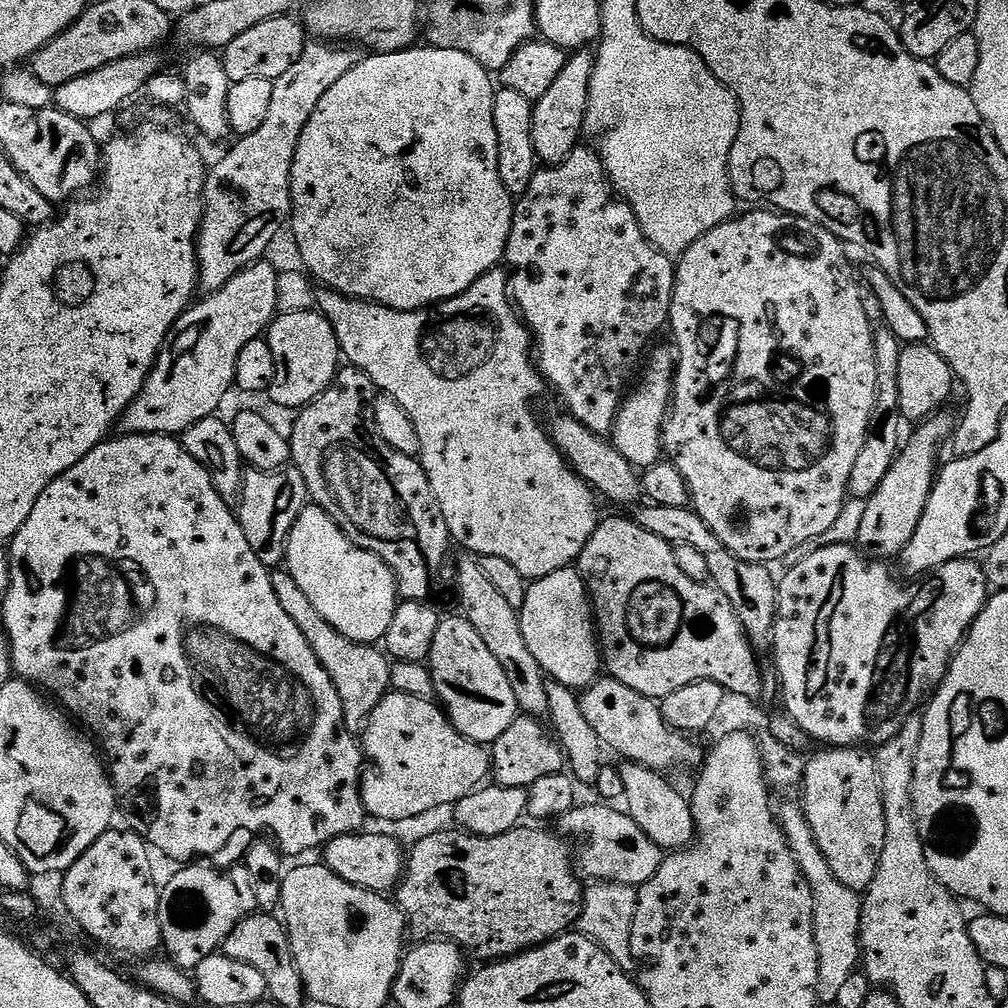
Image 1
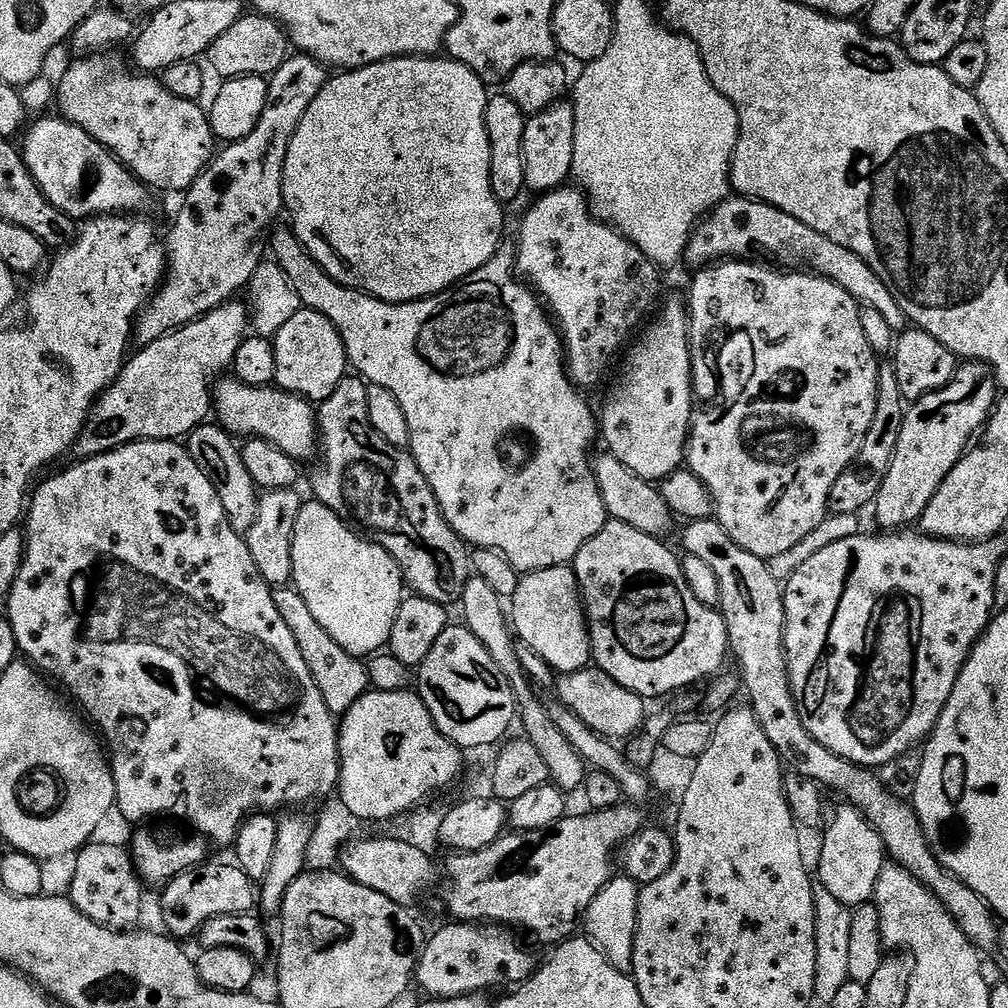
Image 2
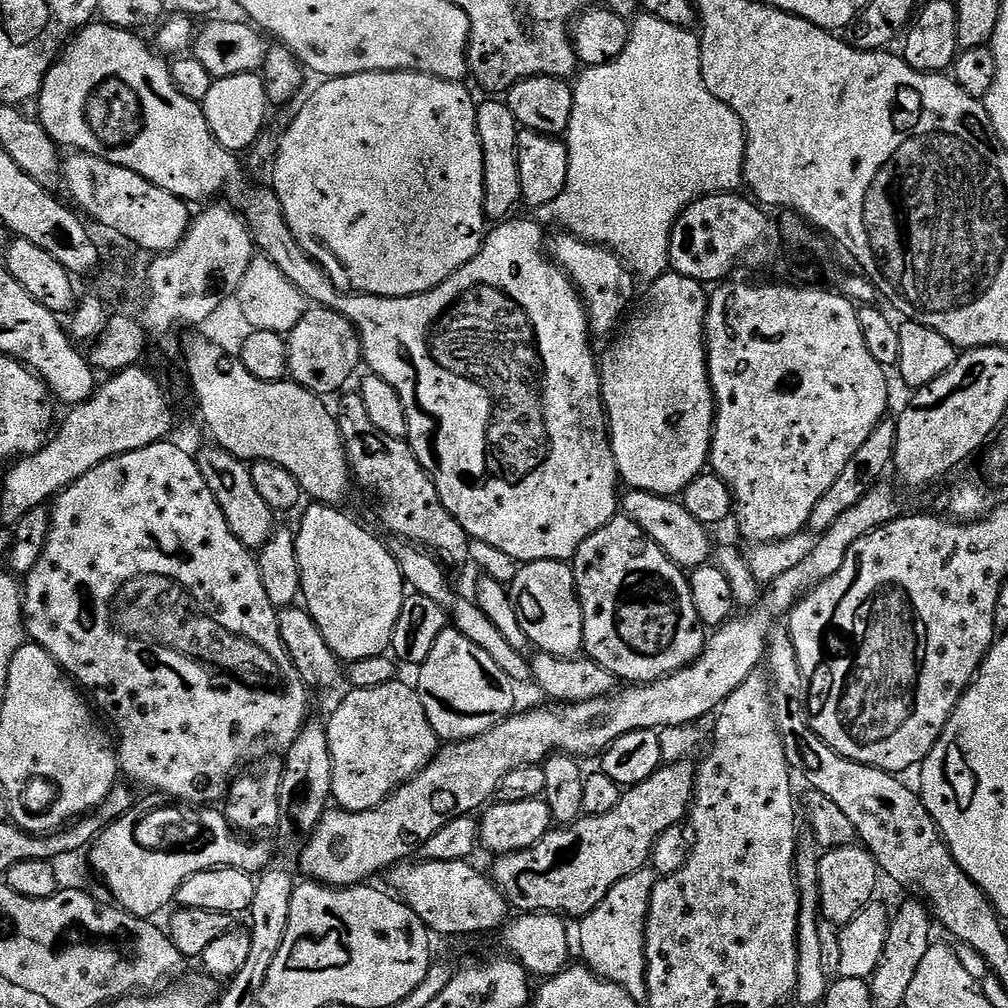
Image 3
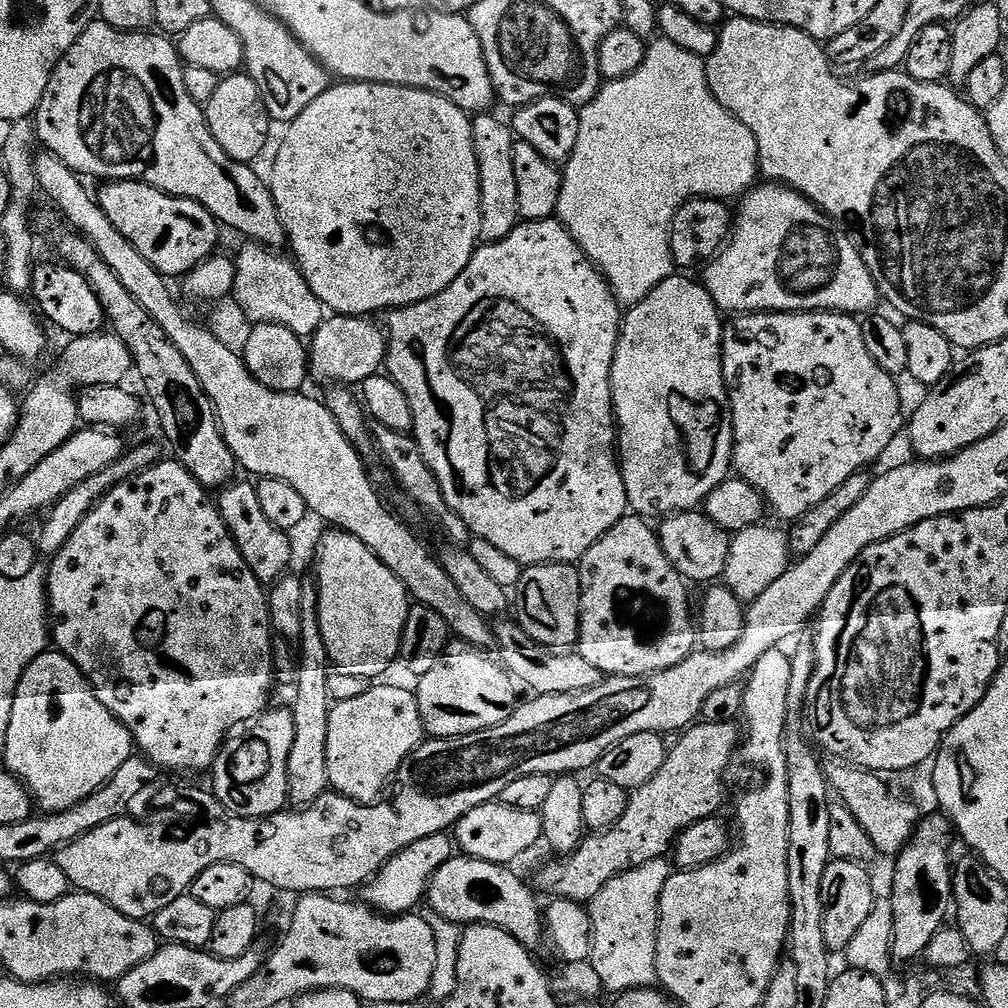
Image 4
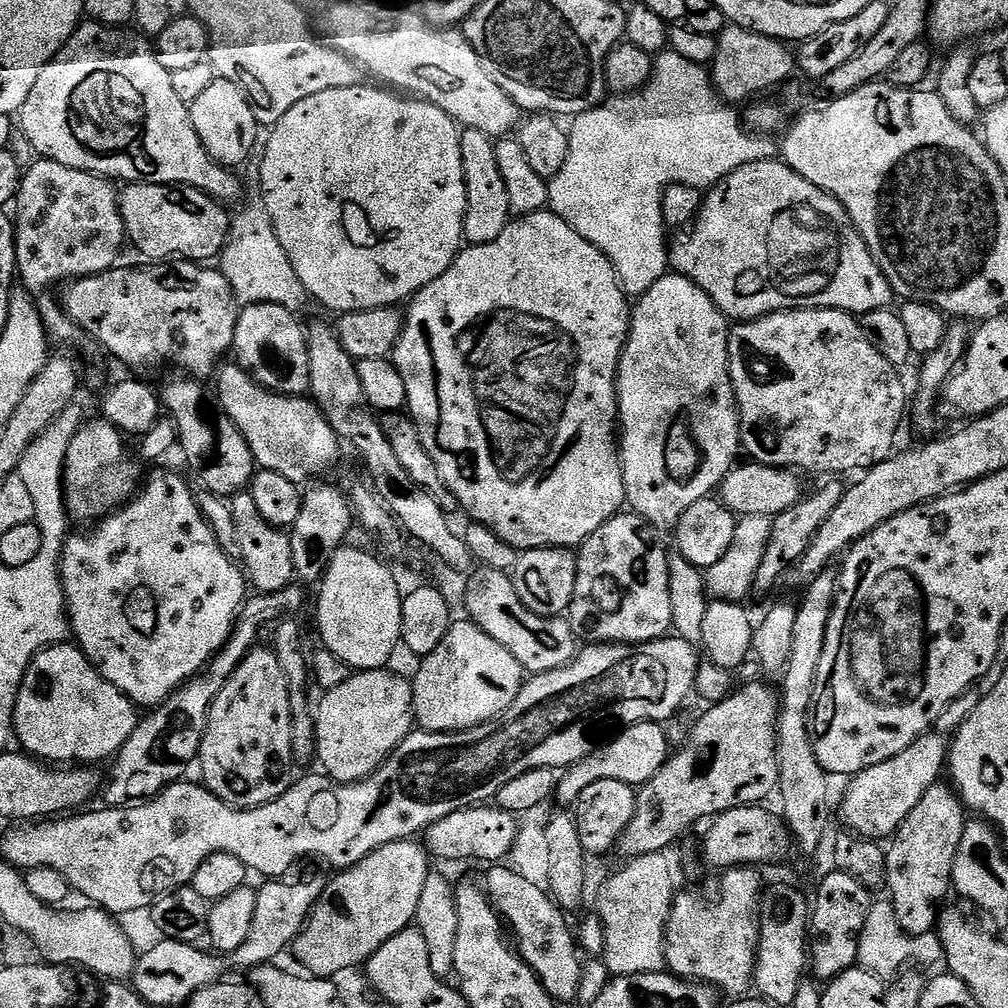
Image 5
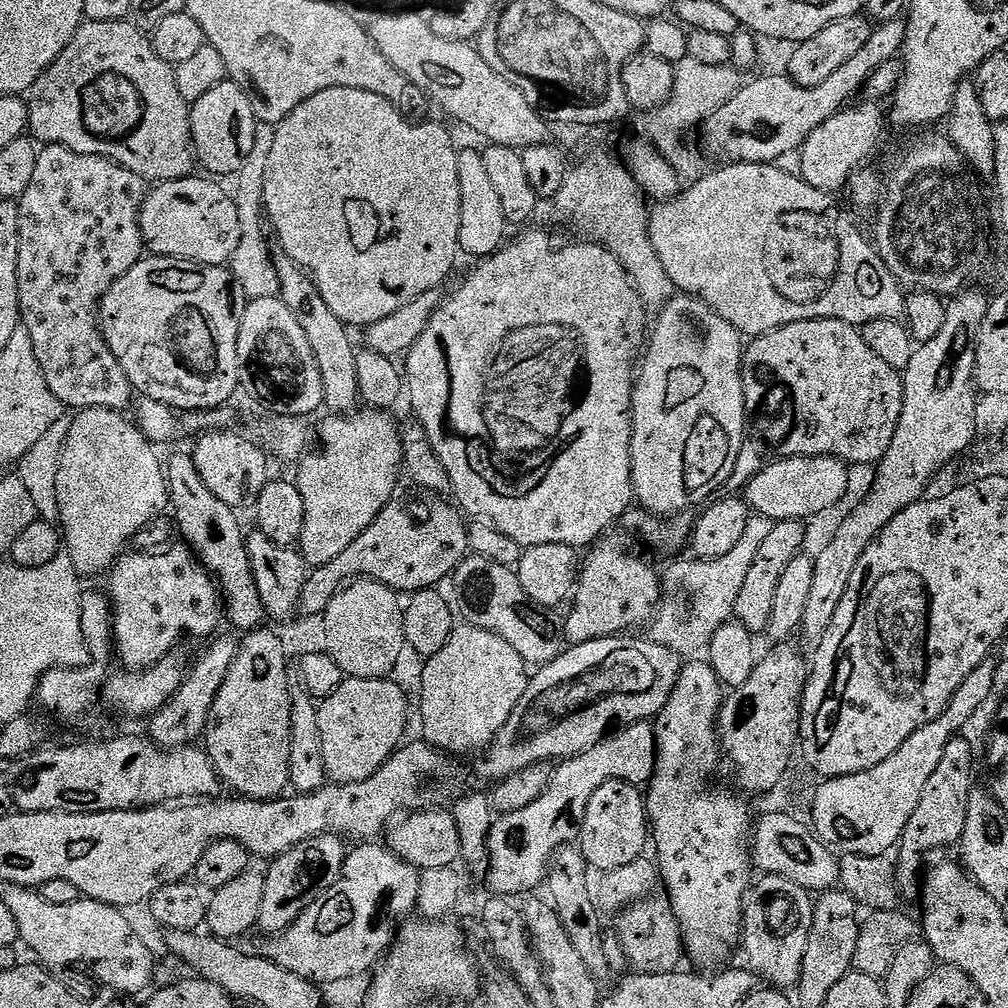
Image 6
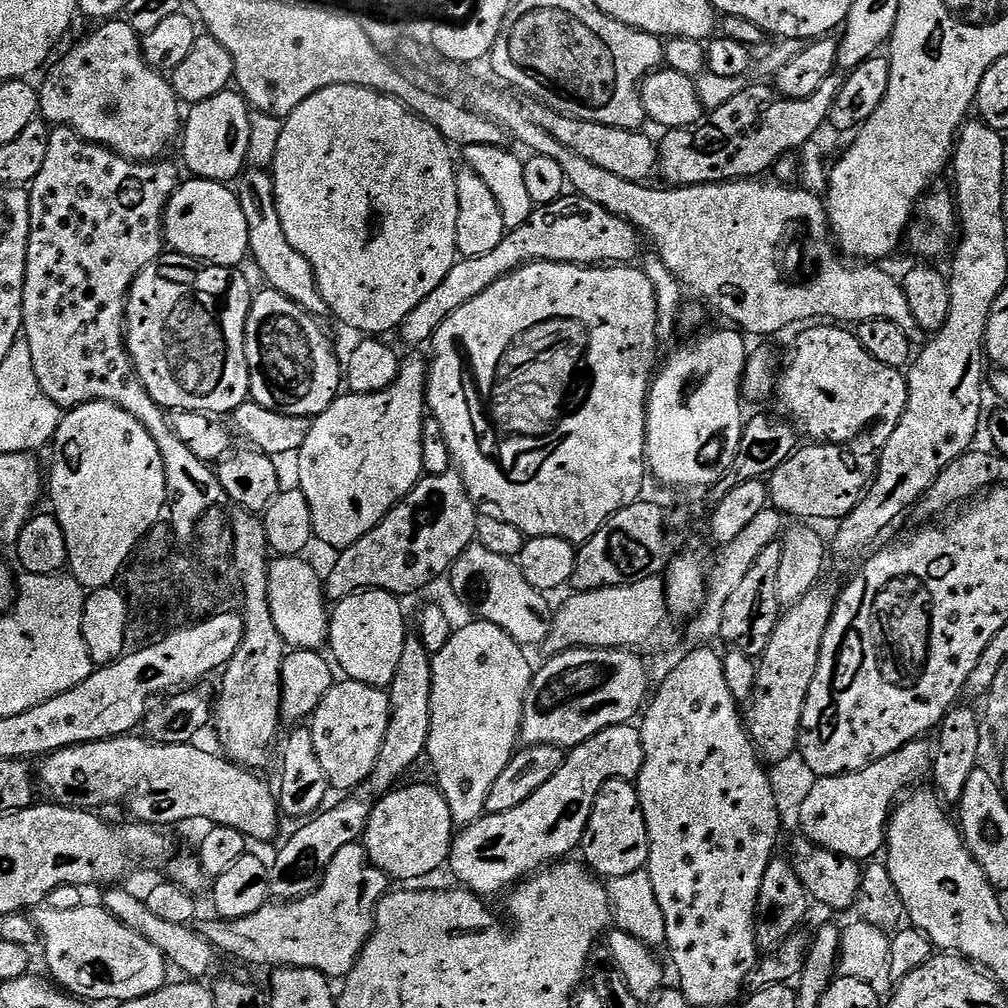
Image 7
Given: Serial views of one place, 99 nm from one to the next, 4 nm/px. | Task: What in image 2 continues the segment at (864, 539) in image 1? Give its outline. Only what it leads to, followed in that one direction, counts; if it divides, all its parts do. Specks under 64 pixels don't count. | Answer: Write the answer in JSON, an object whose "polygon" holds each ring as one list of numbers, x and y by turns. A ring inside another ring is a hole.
{"polygon":[[964,362,957,367,954,378,946,387,915,401,905,411,902,434,898,437,898,450,894,450,894,458,882,482,882,490,878,490,876,495,874,513,876,512,877,522,884,527,881,529,904,530,919,521,926,506,930,506,930,498,934,498,938,486,942,486,946,474,950,474,950,470,954,470,954,466,964,456,964,453,969,451,973,443,971,442,972,435,976,431,979,433,987,425,988,417,992,415,997,399,998,385,992,369,979,362]]}

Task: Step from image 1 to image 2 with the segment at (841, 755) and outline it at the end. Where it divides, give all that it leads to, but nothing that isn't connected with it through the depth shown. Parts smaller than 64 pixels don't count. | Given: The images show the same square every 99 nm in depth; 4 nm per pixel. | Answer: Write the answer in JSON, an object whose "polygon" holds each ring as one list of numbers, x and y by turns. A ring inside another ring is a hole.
{"polygon":[[841,803,836,813,831,813,823,829,824,841,820,844,820,876,818,883,838,902,849,906,867,904,875,897,876,883,886,863,886,853,882,838,872,825,851,804],[832,820,832,821,831,821],[828,828,828,829,827,829]]}

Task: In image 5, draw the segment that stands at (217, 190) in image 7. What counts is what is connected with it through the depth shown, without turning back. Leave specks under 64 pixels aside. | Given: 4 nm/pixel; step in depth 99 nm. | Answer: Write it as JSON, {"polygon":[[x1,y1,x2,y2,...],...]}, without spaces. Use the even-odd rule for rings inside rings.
{"polygon":[[132,182,123,189,120,213,124,218,127,239,145,256,148,262,172,262,179,258,184,262,212,262,224,251,230,231,230,212,221,201,197,188,185,188,175,184,150,184]]}

